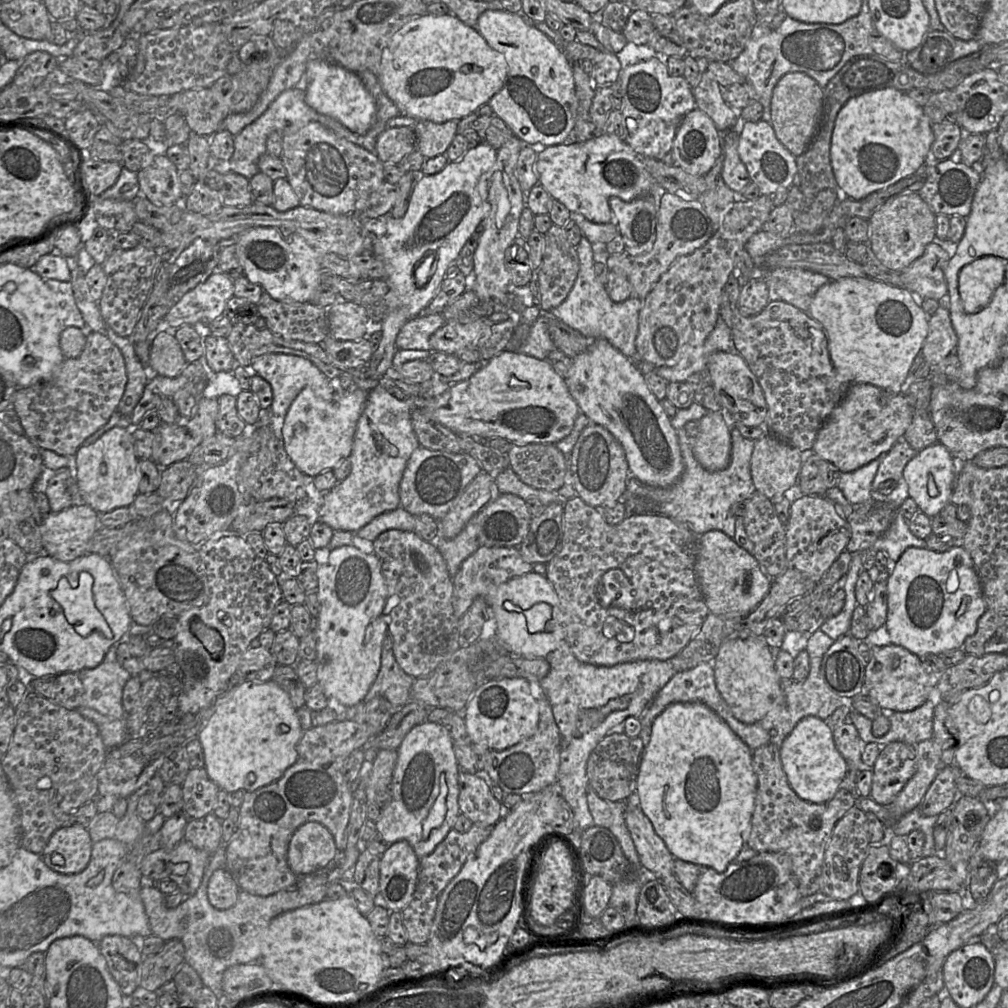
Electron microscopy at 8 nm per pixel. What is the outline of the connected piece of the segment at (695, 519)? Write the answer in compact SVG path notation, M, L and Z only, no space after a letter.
M693 402L686 409L678 409L675 416L671 419L671 425L676 430L678 436L684 462L683 473L677 482L670 487L659 488L644 484L635 477L630 476L626 494L640 496L656 503L657 513L685 526L698 537L708 531L721 531L733 539L736 518L731 513L731 507L734 503L748 500L756 492L750 468L750 460L756 441L744 438L733 427L730 430L732 447L729 466L720 471L705 469L694 457L694 439L687 435L684 426L688 421L699 421L707 413L709 413L707 409Z

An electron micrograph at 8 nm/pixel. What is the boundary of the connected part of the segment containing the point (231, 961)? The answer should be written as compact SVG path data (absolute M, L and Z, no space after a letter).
M222 844L210 857L205 867L203 878L196 892L176 908L168 909L164 905L164 894L156 886L141 887L140 897L148 918L150 932L161 937L165 942L179 939L184 946L184 961L188 963L200 976L202 983L216 993L221 992L222 977L226 969L237 964L247 964L260 961L262 941L265 929L272 919L278 915L307 905L316 904L324 900L328 885L318 887L298 887L281 890L269 896L258 896L240 890L236 904L227 910L215 909L208 900L208 881L212 873L226 865L225 844Z

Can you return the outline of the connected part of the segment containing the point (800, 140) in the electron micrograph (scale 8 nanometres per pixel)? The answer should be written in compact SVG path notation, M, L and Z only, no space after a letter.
M787 73L774 87L771 99L771 125L777 139L794 157L801 155L812 142L818 129L822 104L823 89L804 73Z

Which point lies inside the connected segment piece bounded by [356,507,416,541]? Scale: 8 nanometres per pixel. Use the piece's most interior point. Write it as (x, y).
(399, 518)

